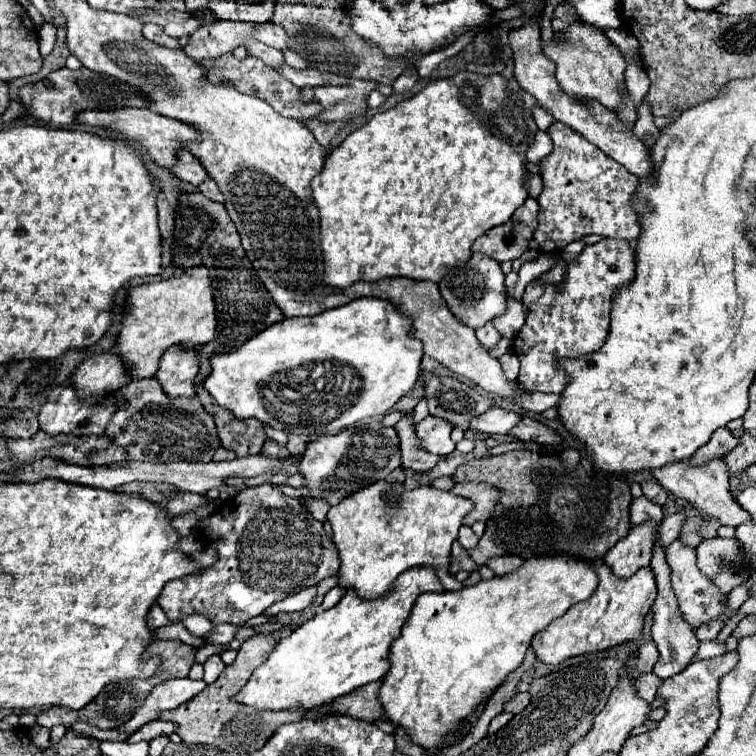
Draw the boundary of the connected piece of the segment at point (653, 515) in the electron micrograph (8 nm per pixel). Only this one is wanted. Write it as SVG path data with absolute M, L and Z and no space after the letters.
M638 497L638 499L632 501L632 505L630 505L630 521L632 521L632 527L642 525L644 521L654 521L654 523L658 523L658 527L656 527L656 531L658 531L660 525L662 525L662 519L664 519L664 515L662 515L660 505L652 503L646 497Z

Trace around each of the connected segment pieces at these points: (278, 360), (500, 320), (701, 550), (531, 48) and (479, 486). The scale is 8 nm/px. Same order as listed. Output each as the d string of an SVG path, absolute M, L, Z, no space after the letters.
M362 297L314 317L282 319L242 347L228 353L214 353L210 357L212 371L202 381L202 387L218 405L242 421L254 417L286 433L334 435L356 421L388 413L414 387L422 355L422 343L410 335L410 319L404 319L388 301Z
M508 297L506 311L500 317L496 317L492 323L494 323L494 327L498 329L498 333L502 337L512 339L512 337L516 337L516 333L524 325L524 319L526 319L526 307L524 307L522 299Z
M722 537L706 539L698 545L696 555L698 555L698 569L710 579L714 579L720 569L736 571L744 563L736 539L722 539Z
M530 19L518 29L510 31L510 47L514 51L514 77L520 83L524 91L534 95L538 99L538 105L544 107L556 121L562 121L570 125L574 131L582 133L590 143L594 143L598 149L602 149L606 155L616 159L620 165L624 165L632 175L650 175L650 147L644 145L630 129L622 127L622 121L616 117L616 113L608 111L596 101L572 101L564 89L558 85L554 77L554 67L548 69L548 65L554 65L552 59L548 59L540 47L540 25L538 19Z
M456 483L450 491L474 503L474 509L464 517L464 525L472 525L476 521L488 521L500 497L500 493L486 483Z

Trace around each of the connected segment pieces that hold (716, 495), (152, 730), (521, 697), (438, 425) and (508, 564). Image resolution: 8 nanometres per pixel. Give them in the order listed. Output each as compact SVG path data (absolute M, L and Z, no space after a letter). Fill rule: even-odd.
M714 459L704 467L692 467L688 461L676 461L676 463L664 465L660 469L654 469L652 473L666 491L670 491L678 499L692 503L704 517L718 519L720 525L738 527L738 525L750 521L750 515L736 503L736 499L730 493L730 475L728 475L726 463L722 459Z
M150 721L146 723L144 727L140 727L138 731L134 731L126 741L128 743L136 743L136 741L150 741L154 737L160 737L160 735L170 735L176 731L176 725L174 723L168 723L168 721Z
M518 693L510 703L506 703L504 711L510 711L510 713L522 713L530 703L530 695L528 693Z
M428 415L424 421L416 423L416 437L420 441L420 449L434 455L448 455L454 451L454 443L450 439L452 425L444 419Z
M502 555L494 557L486 562L486 565L496 573L496 575L506 575L510 571L516 571L522 565L522 559L518 555Z

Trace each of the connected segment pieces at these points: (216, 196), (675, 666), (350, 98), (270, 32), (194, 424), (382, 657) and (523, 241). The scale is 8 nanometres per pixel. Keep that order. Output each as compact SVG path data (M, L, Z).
M212 179L202 181L202 185L198 185L198 191L200 191L202 195L206 195L208 199L212 199L212 201L218 201L218 203L222 203L222 201L224 201L224 197L222 197L222 193L220 193L218 185L216 185Z
M656 539L656 545L654 545L654 555L652 555L652 563L650 563L650 569L654 571L656 575L656 587L658 587L658 597L652 605L652 611L654 611L654 627L652 627L652 639L660 651L660 659L658 663L654 665L654 673L660 677L660 679L666 679L666 677L674 677L678 675L680 671L684 671L686 665L690 665L692 657L696 655L698 651L698 639L694 635L694 629L680 619L680 607L676 603L676 595L672 591L672 585L670 585L670 567L666 563L666 557L664 557L664 549L662 549L662 543L660 539Z
M350 77L347 85L318 85L304 87L300 91L300 99L306 103L318 103L322 107L318 121L336 123L336 121L352 121L366 115L366 99L368 93L377 88L376 81L368 81Z
M258 23L254 25L256 29L256 39L270 45L270 47L276 47L276 49L286 49L286 31L282 31L282 27L278 27L276 23Z
M152 377L152 379L132 379L132 383L128 383L126 387L114 391L114 395L118 395L122 399L122 407L118 407L118 415L114 415L114 419L110 419L110 423L106 425L106 431L104 431L104 437L108 437L114 445L122 447L126 451L126 459L132 459L132 461L158 461L158 463L170 463L170 461L212 461L212 455L216 453L216 449L220 447L220 437L216 433L216 425L214 425L214 419L204 411L202 403L198 397L168 397L162 389L160 389L160 383Z
M432 567L404 571L392 583L388 595L372 601L360 599L352 589L346 591L338 605L316 613L288 637L280 639L268 659L256 667L248 683L232 697L232 703L272 711L308 711L330 705L334 699L348 695L358 687L382 679L390 667L390 643L400 637L400 629L408 621L416 597L426 591L444 591Z
M528 197L526 203L516 209L510 221L478 237L472 245L472 251L490 255L494 257L494 261L500 263L518 259L528 249L528 241L532 239L532 233L536 229L536 215L538 215L538 203L536 199Z

